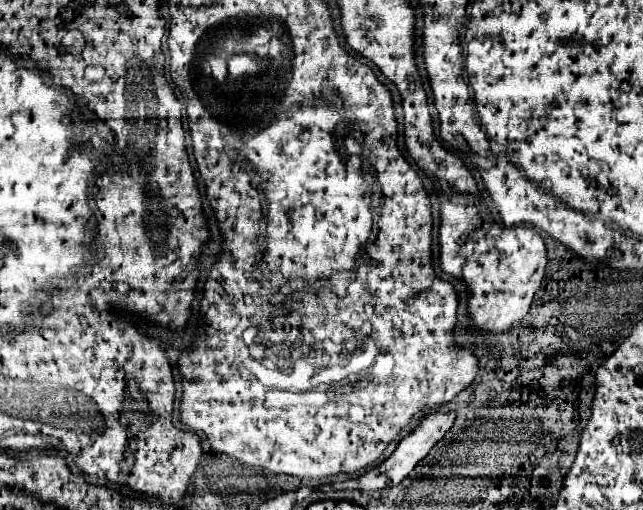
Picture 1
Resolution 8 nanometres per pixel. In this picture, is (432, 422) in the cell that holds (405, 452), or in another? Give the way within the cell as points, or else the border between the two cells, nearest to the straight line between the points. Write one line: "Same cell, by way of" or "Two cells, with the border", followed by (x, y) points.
Same cell, by way of (421, 438)

